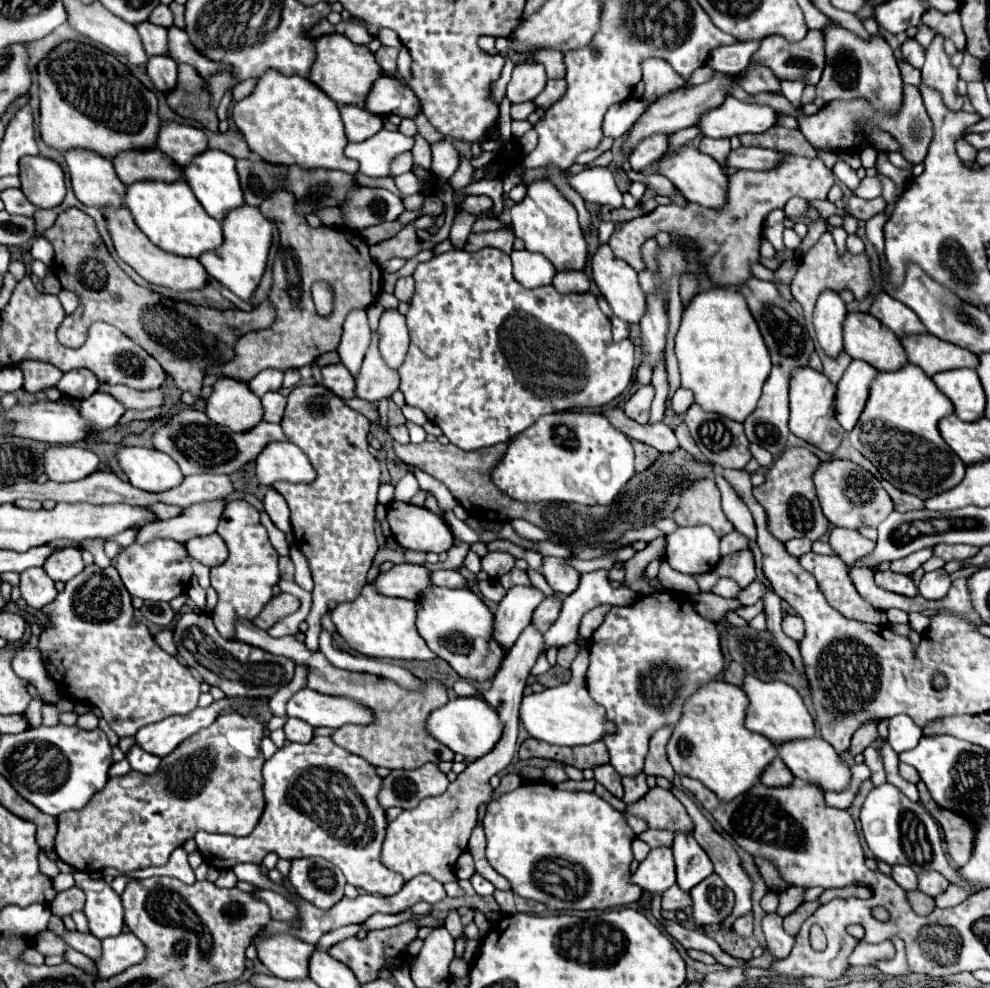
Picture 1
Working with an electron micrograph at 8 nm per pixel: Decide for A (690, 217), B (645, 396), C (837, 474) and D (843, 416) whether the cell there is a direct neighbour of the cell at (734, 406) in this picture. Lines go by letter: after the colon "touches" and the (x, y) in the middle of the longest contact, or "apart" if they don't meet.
A: touches (727, 286)
B: apart
C: apart
D: apart

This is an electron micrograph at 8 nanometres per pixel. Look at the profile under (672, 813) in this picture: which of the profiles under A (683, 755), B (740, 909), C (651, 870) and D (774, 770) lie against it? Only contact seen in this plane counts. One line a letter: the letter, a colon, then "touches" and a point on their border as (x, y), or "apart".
A: apart
B: touches (684, 808)
C: apart
D: apart

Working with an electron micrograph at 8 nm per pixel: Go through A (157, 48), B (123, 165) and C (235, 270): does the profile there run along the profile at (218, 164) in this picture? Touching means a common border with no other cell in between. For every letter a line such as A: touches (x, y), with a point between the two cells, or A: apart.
A: apart
B: touches (184, 174)
C: touches (231, 210)

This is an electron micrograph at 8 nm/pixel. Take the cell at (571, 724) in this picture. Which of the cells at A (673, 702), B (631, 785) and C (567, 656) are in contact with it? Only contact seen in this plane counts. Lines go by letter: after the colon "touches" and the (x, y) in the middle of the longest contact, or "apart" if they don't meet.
A: touches (593, 698)
B: apart
C: touches (575, 658)

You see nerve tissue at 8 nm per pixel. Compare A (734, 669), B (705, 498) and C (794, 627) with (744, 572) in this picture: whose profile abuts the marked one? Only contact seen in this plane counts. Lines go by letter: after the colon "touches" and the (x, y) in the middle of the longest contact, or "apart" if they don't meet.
A: apart
B: apart
C: apart

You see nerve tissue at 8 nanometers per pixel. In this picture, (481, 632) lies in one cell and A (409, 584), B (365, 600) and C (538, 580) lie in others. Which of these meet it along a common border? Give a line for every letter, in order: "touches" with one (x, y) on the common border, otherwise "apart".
A: touches (424, 591)
B: touches (420, 634)
C: apart

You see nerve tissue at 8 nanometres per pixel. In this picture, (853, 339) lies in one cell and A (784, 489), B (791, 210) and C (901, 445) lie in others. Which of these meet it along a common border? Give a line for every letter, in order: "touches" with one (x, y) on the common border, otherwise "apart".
A: apart
B: apart
C: touches (894, 370)

